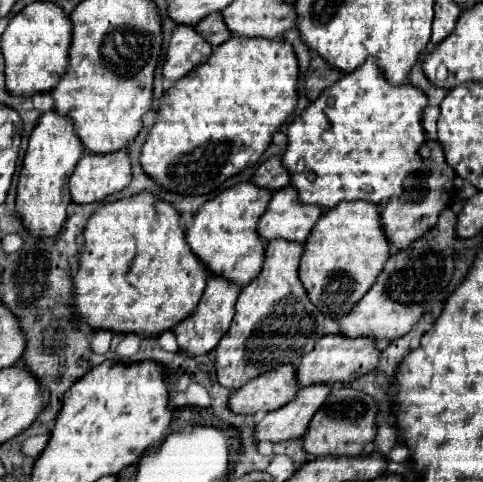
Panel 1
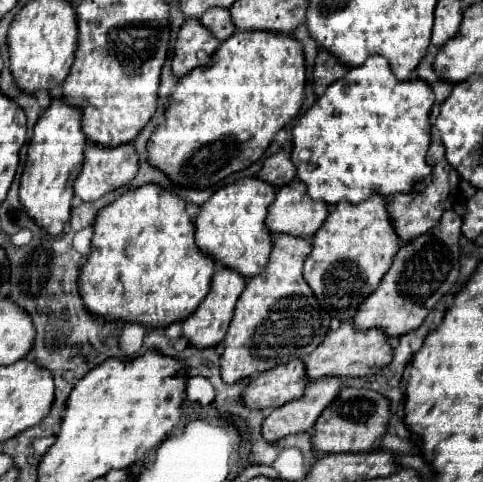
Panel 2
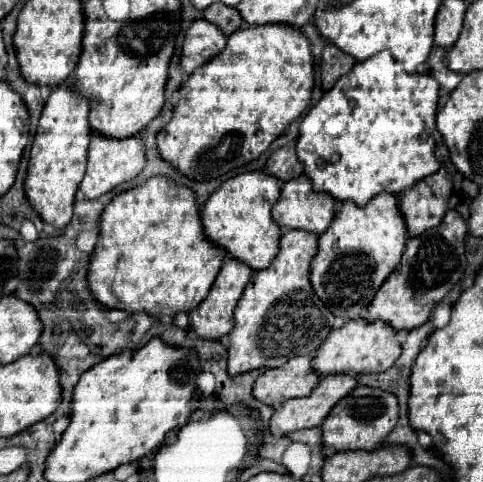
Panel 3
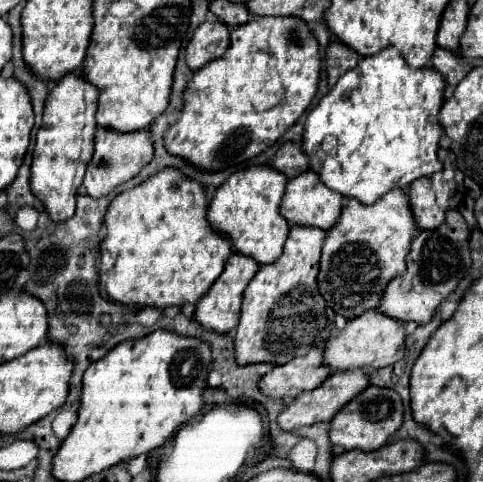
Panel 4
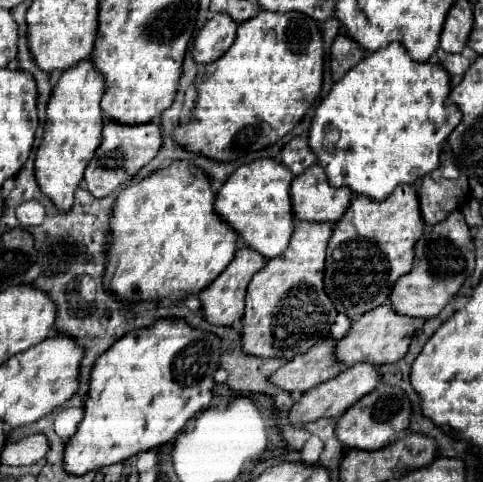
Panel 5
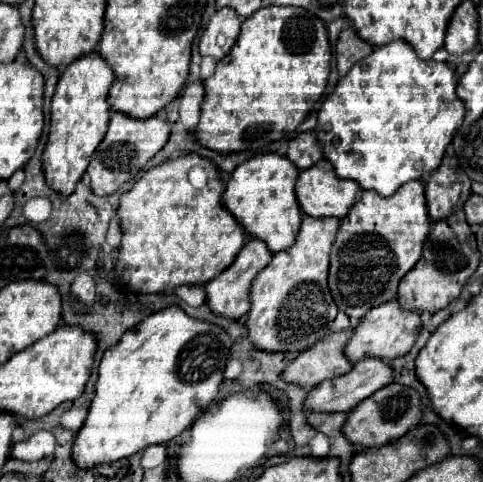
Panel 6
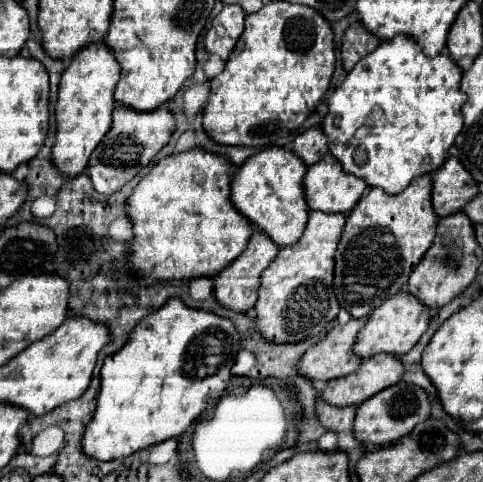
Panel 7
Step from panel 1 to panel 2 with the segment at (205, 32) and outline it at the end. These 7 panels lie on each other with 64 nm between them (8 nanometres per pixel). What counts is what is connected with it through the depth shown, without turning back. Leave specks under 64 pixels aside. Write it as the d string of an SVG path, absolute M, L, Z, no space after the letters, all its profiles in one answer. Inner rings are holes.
M210 8L204 12L204 16L200 18L200 22L214 32L216 38L220 40L226 40L234 34L234 22L232 22L232 16L230 16L230 10L228 8Z

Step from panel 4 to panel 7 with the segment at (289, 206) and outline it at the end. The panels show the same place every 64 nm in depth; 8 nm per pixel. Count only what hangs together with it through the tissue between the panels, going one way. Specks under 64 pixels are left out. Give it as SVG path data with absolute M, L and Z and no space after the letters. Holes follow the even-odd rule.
M328 154L308 168L304 188L310 210L348 214L368 190L368 184L362 178L344 172L342 164Z

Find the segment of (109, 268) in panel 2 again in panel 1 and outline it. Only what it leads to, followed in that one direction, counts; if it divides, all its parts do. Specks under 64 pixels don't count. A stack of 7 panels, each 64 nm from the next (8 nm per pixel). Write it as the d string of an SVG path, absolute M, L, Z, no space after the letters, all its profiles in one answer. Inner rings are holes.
M144 190L140 194L134 194L130 198L122 198L122 200L116 200L116 202L110 202L110 204L104 204L100 206L92 218L88 220L86 228L84 228L84 238L86 238L86 248L84 252L80 254L80 270L76 272L74 276L74 314L84 322L88 324L92 330L98 330L98 328L108 328L108 330L114 330L114 332L138 332L142 336L158 336L162 334L164 330L170 330L174 328L178 322L182 322L188 314L194 312L198 300L202 298L204 294L204 288L206 288L206 282L208 282L208 268L202 266L202 262L198 260L196 254L192 254L188 242L186 242L186 230L182 226L182 220L180 220L180 212L166 200L156 200L152 192Z

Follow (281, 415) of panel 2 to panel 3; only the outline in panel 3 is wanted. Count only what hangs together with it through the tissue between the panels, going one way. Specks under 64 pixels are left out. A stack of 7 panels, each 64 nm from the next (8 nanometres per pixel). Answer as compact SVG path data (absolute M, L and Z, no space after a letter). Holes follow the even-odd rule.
M326 374L318 386L312 390L310 396L304 398L292 398L288 402L284 402L272 416L270 420L270 432L274 436L286 436L294 430L302 430L302 428L312 428L312 426L320 426L322 420L326 420L326 416L330 414L330 410L336 406L336 402L340 402L342 398L346 398L354 388L358 388L358 380L354 376L348 374Z

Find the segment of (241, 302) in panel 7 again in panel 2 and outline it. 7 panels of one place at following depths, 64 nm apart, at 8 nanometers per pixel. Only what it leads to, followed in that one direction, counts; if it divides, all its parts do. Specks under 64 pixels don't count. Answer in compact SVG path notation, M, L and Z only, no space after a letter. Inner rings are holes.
M220 266L216 268L214 276L212 276L212 286L210 286L210 292L208 296L202 300L202 304L196 308L196 312L192 312L186 320L184 320L184 328L182 328L182 336L188 338L188 342L192 346L216 346L224 340L226 332L228 332L228 326L230 326L230 320L232 320L232 314L234 314L234 304L238 300L238 296L242 294L246 286L246 280L240 272L232 272L232 268L228 266Z

